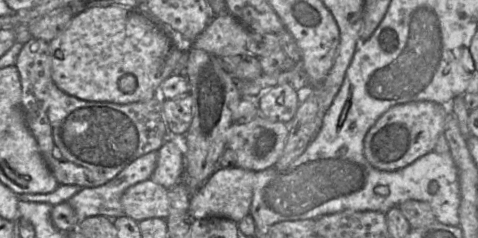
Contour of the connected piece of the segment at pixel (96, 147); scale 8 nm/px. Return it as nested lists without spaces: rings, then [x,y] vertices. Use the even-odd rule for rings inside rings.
[[[31,38],[23,44],[16,67],[21,80],[21,104],[25,122],[35,137],[40,152],[59,185],[77,185],[95,188],[106,184],[125,167],[151,151],[158,151],[168,136],[168,127],[158,96],[145,102],[117,104],[90,102],[60,90],[52,79],[49,43]]]

